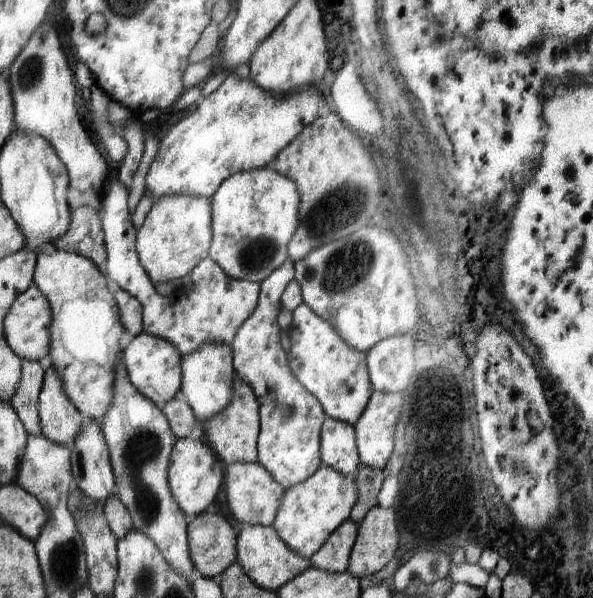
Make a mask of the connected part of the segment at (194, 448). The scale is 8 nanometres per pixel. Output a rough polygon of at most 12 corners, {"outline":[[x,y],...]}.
{"outline":[[196,436],[177,438],[167,470],[186,515],[212,509],[225,470]]}

